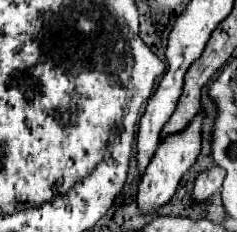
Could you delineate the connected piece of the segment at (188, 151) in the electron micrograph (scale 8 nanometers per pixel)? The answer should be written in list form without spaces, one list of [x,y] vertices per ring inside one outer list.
[[[201,108],[197,112],[195,118],[191,118],[191,124],[187,124],[187,128],[183,132],[175,132],[171,136],[161,138],[155,158],[151,158],[149,166],[145,168],[141,180],[139,180],[139,192],[137,192],[137,204],[143,212],[151,212],[155,206],[167,204],[171,200],[171,196],[177,192],[179,180],[181,176],[195,164],[199,152],[201,152],[201,128],[203,128],[203,120],[205,120],[205,110]]]

